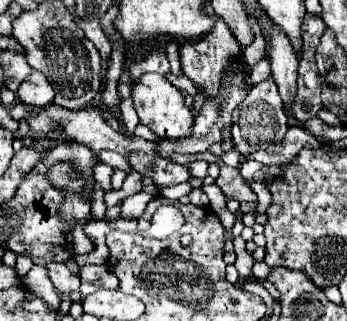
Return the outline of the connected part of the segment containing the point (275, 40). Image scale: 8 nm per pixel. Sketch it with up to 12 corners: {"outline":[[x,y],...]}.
{"outline":[[273,26],[271,76],[291,116],[297,96],[297,54]]}

